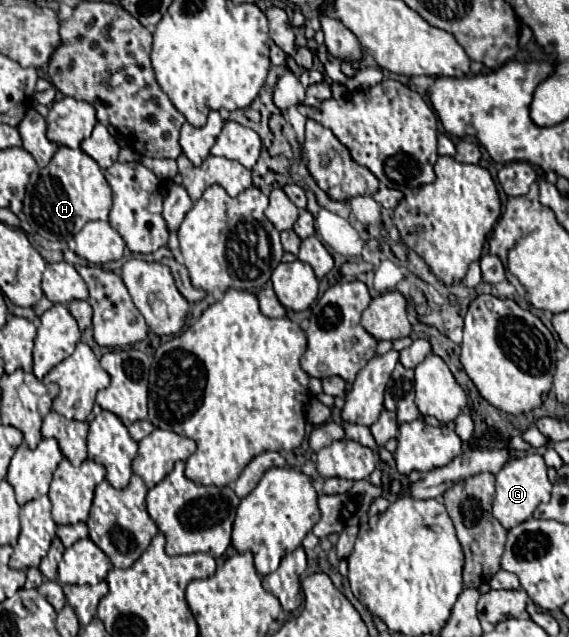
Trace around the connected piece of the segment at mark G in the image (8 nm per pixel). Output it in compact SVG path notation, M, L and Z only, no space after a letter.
M527 453L525 457L513 459L507 465L501 467L501 471L495 475L497 483L497 495L493 501L493 517L505 527L511 529L523 521L527 521L539 503L547 503L551 499L551 481L547 479L547 467L541 455Z

